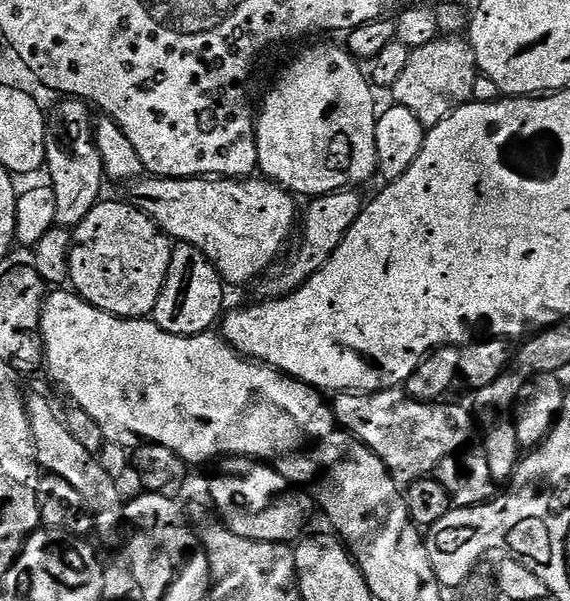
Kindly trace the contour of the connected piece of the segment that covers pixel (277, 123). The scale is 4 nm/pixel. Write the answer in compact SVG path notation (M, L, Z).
M318 44L300 53L283 70L282 80L275 82L256 112L261 175L279 188L305 198L354 190L357 184L375 179L379 113L374 112L374 95L363 65L345 47Z

